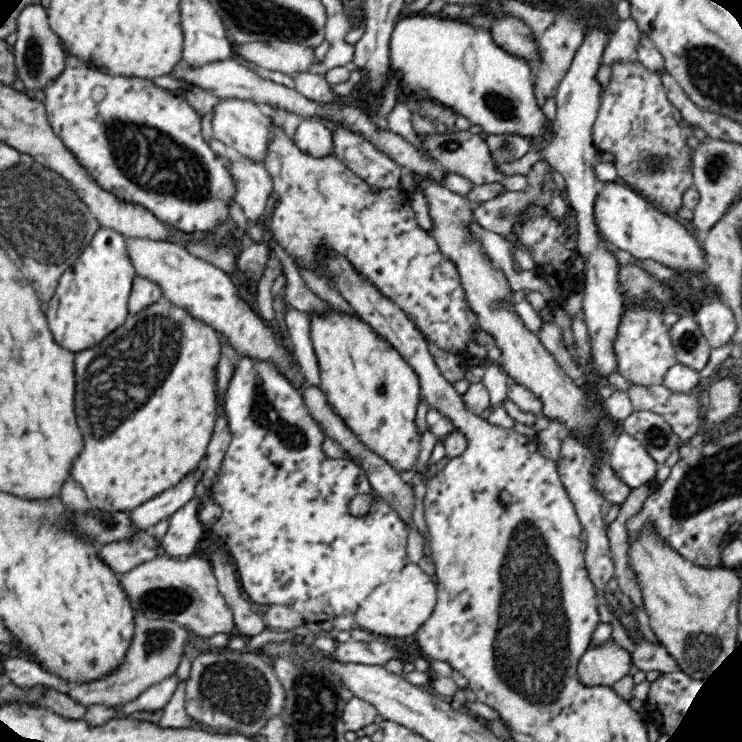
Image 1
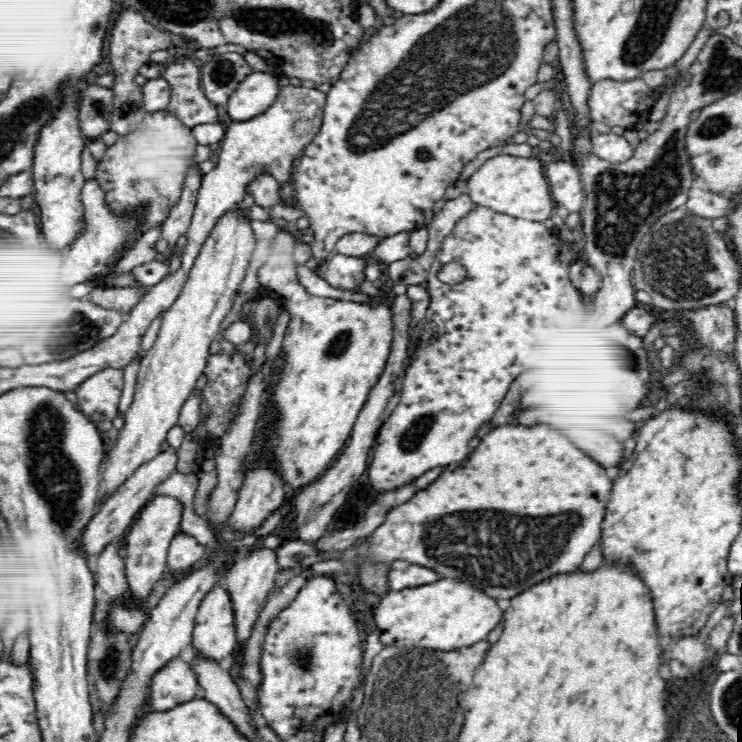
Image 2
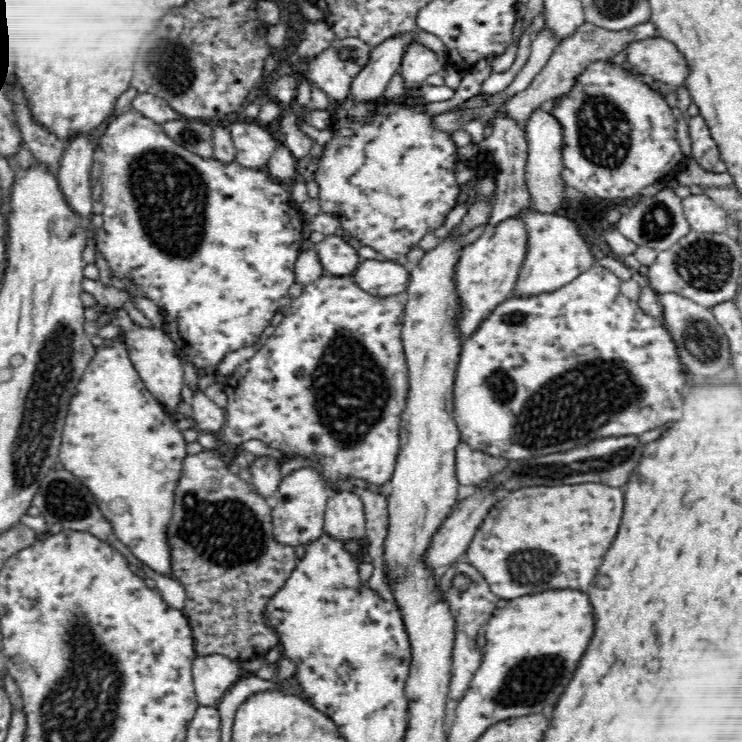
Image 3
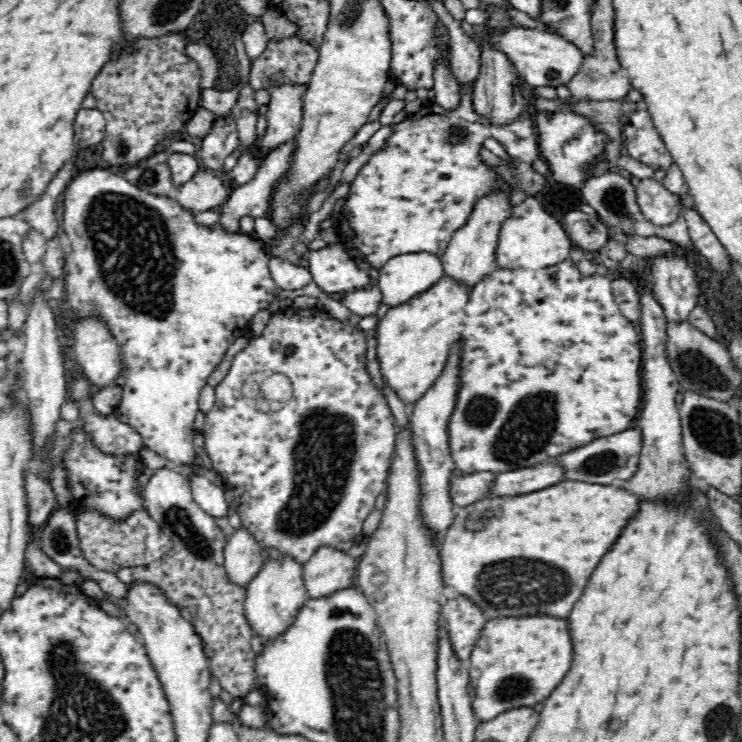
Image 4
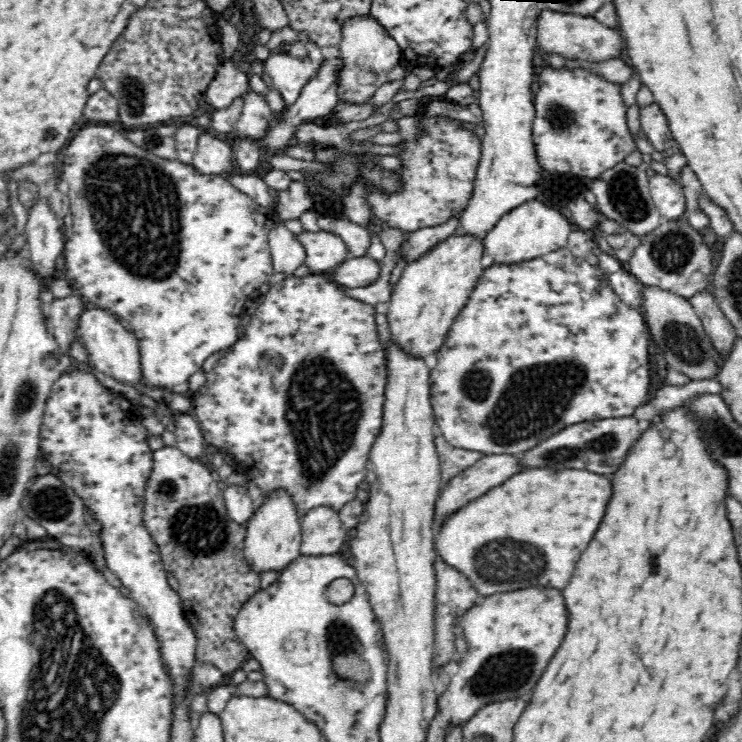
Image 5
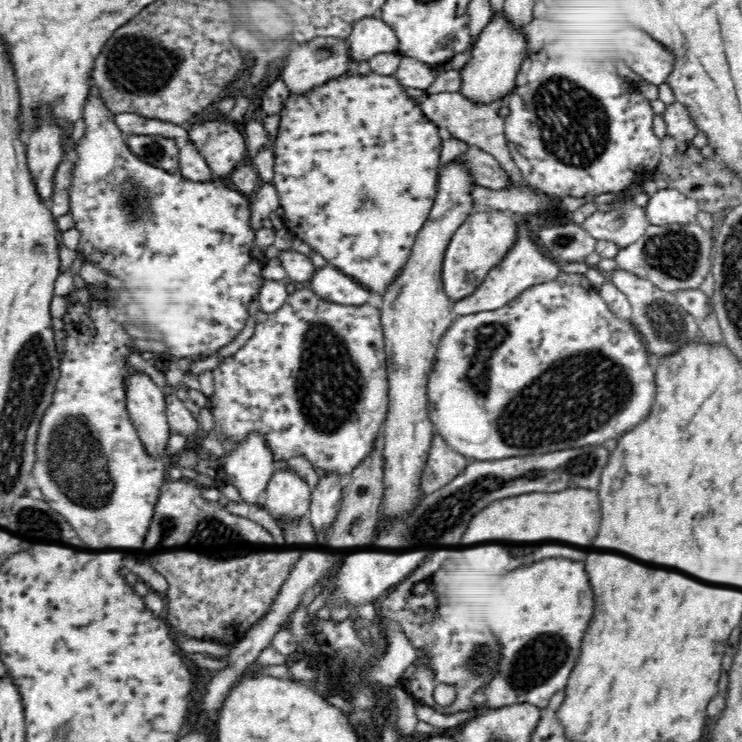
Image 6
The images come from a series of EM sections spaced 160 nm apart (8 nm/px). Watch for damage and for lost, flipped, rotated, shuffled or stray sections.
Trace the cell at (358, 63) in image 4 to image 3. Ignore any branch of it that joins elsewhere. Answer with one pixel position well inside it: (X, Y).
(419, 63)

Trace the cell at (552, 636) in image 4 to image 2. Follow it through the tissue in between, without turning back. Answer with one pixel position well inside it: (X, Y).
(447, 615)

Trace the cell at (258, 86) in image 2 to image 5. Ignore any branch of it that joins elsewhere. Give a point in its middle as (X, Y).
(290, 75)

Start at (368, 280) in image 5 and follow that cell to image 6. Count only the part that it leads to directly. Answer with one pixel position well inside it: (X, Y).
(330, 285)

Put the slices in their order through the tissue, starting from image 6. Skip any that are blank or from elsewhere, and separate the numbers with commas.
6, 3, 5, 4, 1, 2

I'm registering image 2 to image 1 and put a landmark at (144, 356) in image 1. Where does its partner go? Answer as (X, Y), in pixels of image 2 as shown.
(464, 543)

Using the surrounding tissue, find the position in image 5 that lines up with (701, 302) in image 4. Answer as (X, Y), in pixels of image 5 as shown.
(700, 289)

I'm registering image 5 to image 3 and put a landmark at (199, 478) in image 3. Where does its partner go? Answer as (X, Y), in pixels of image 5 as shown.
(178, 484)

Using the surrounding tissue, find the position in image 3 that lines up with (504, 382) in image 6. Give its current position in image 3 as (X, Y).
(530, 381)

